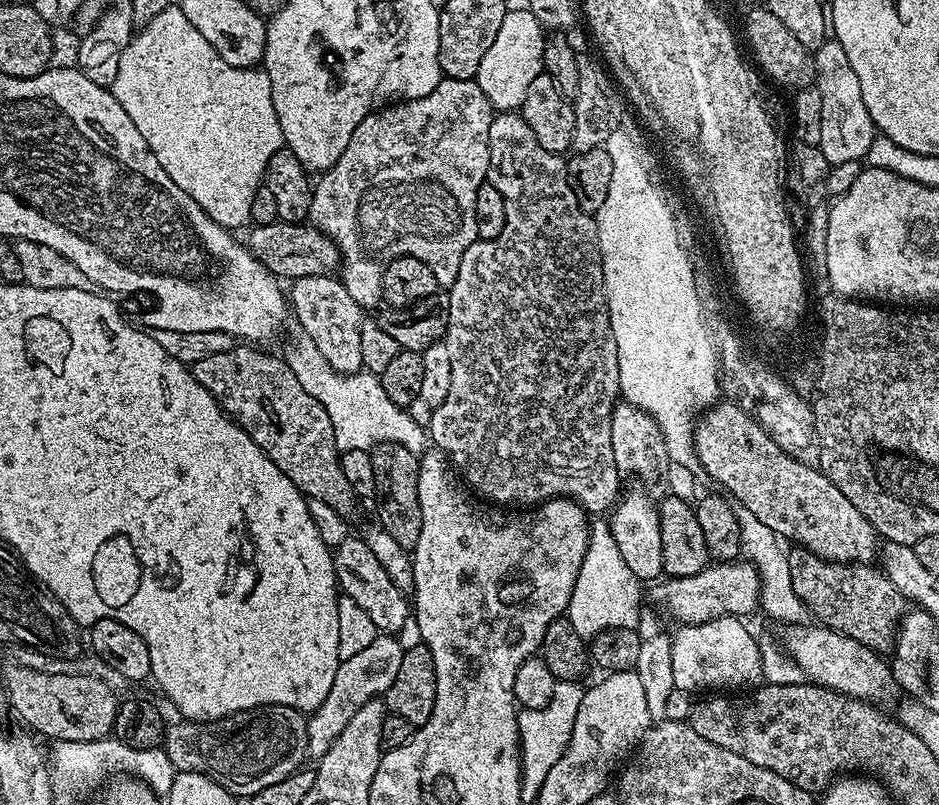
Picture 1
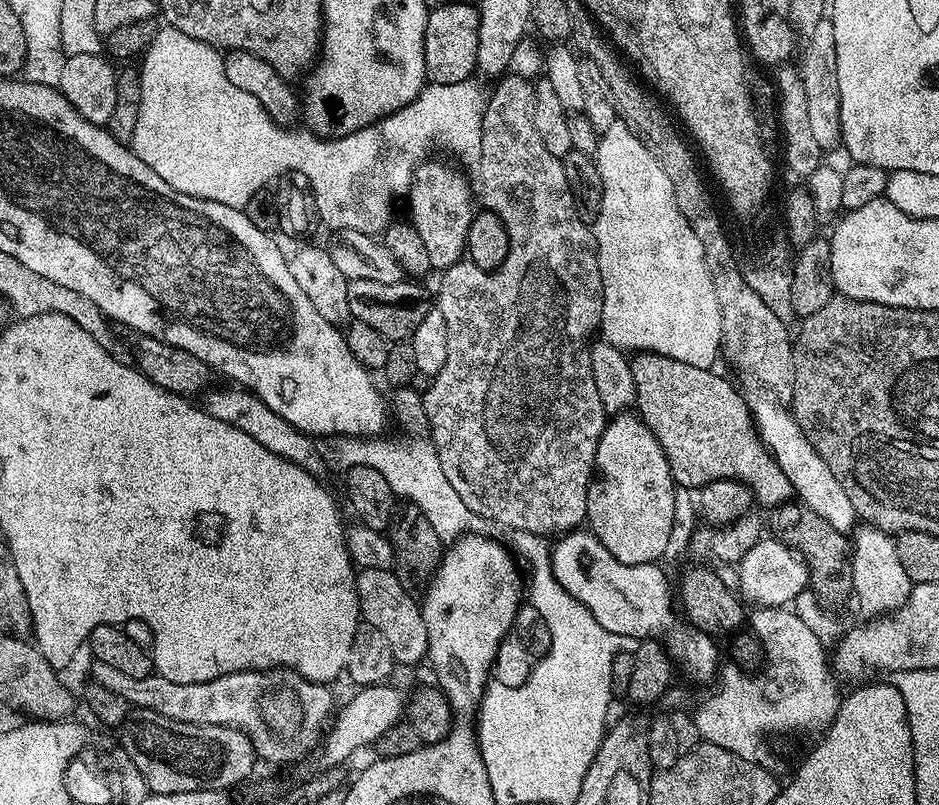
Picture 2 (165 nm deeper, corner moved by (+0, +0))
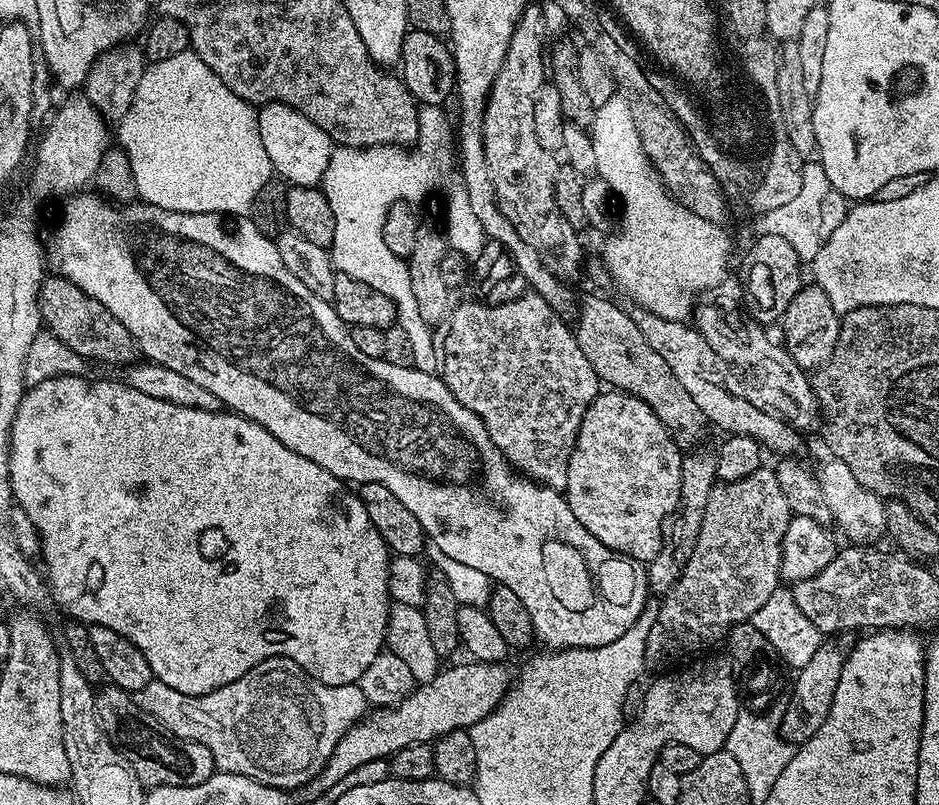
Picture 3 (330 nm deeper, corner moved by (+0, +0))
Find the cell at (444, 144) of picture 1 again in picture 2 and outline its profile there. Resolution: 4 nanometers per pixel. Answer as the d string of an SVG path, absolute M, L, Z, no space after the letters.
M425 162L416 169L412 187L408 190L406 203L410 222L422 234L426 242L426 254L430 254L433 269L446 269L465 255L466 234L474 215L472 196L468 184L460 172L448 164Z

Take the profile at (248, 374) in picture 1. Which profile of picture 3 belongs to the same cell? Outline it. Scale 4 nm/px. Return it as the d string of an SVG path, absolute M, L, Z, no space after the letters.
M45 275L41 284L40 312L51 335L58 337L77 357L84 359L85 356L100 364L122 364L121 366L131 365L137 359L136 340L130 330L126 330L126 326L122 326L122 322L118 322L118 318L114 318L114 314L110 314L102 302L90 298L90 294L62 276Z

